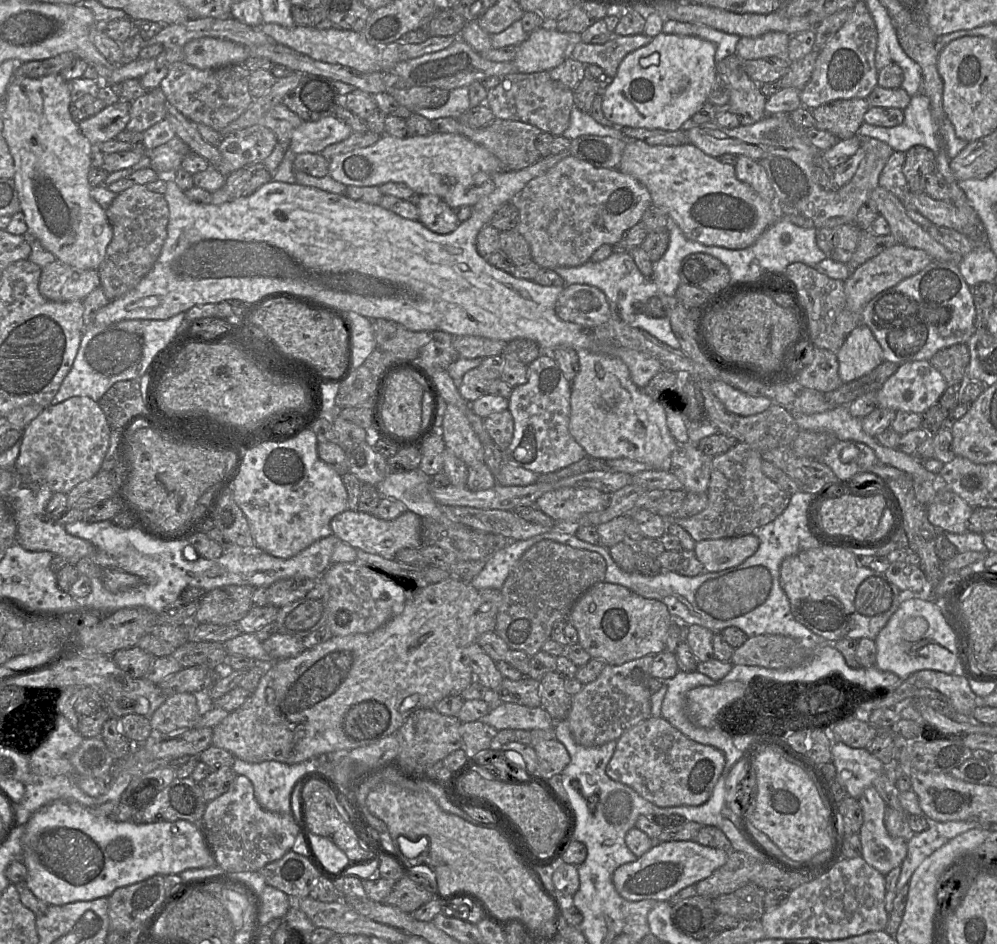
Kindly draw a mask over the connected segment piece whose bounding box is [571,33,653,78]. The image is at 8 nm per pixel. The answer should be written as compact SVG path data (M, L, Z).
M614 34L604 44L588 44L583 41L576 44L571 58L583 64L600 66L610 77L615 77L622 60L629 53L652 42L650 36L643 34L621 36Z

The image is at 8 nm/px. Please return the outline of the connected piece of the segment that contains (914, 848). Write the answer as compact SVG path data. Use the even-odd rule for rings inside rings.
M928 821L929 828L914 834L908 841L907 856L901 864L901 873L896 885L897 893L909 883L918 866L933 852L956 836L970 829L981 828L978 822L971 821Z

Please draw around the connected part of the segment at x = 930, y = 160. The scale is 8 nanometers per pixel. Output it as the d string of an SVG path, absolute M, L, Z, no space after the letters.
M922 145L913 146L905 154L903 173L911 193L925 193L927 177L936 172L936 154Z

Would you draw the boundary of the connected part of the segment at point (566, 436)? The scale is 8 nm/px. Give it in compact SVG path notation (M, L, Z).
M541 353L534 361L527 366L527 382L512 388L510 397L508 398L508 410L510 411L514 421L513 437L508 448L503 451L504 460L516 466L523 467L527 470L533 471L536 474L550 473L561 468L564 468L574 462L579 461L587 454L583 447L579 445L569 432L569 415L570 415L570 395L571 395L571 382L569 382L563 372L560 370L558 364L552 357L551 353Z

